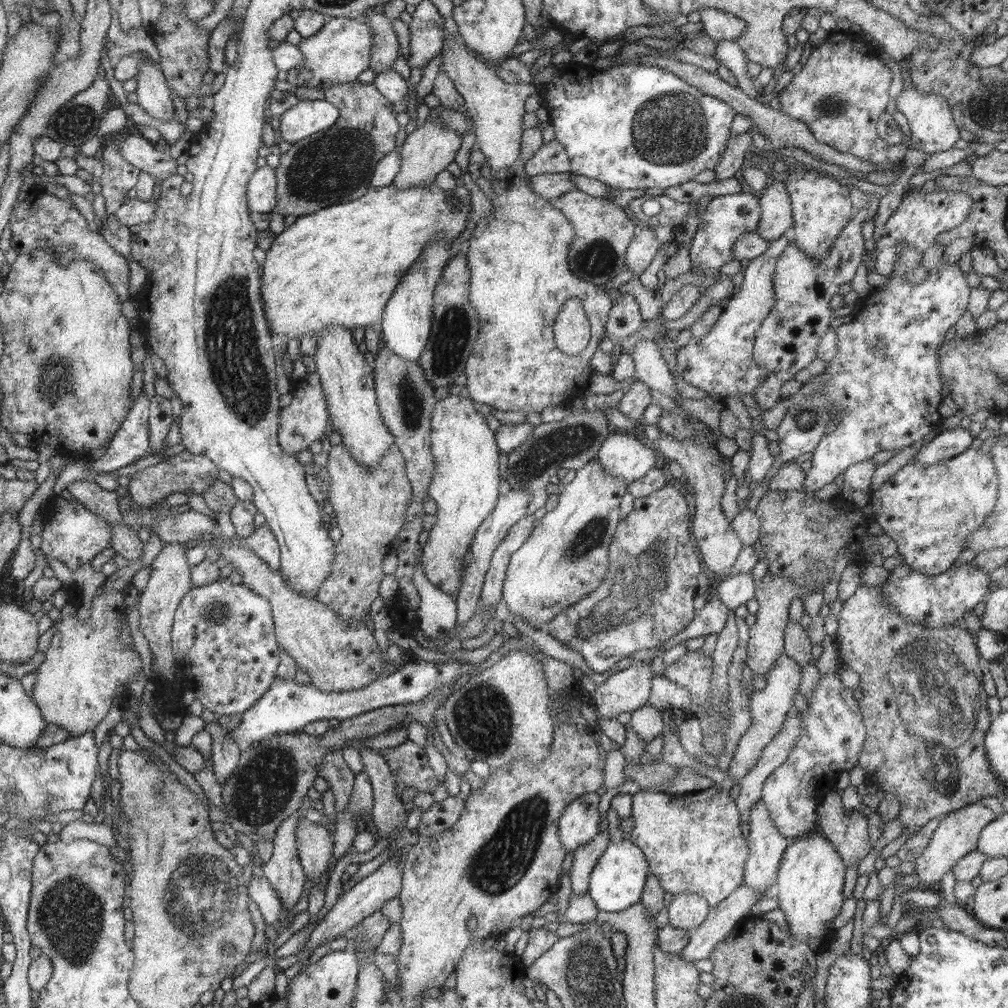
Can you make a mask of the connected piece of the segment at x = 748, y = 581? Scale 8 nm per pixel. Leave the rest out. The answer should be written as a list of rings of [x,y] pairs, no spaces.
[[[752,572],[732,576],[718,584],[717,598],[724,603],[729,611],[736,611],[741,605],[746,605],[751,599],[756,596],[754,591],[754,577]]]

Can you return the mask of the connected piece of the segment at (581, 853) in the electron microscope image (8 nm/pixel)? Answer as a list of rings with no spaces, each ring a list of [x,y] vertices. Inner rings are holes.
[[[608,830],[600,832],[590,843],[573,852],[572,866],[569,871],[572,893],[581,895],[588,892],[591,872],[595,870],[596,864],[607,850],[609,840]]]

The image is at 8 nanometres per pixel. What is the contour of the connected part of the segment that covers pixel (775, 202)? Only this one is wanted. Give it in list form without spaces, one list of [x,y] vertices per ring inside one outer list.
[[[779,175],[770,179],[769,185],[759,198],[763,215],[755,231],[764,240],[779,239],[793,223],[791,201]]]

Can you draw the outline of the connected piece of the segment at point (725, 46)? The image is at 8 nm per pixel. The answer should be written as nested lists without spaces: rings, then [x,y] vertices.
[[[726,39],[717,41],[715,54],[718,61],[736,77],[738,86],[744,93],[759,88],[756,78],[748,74],[748,57],[737,41]]]

